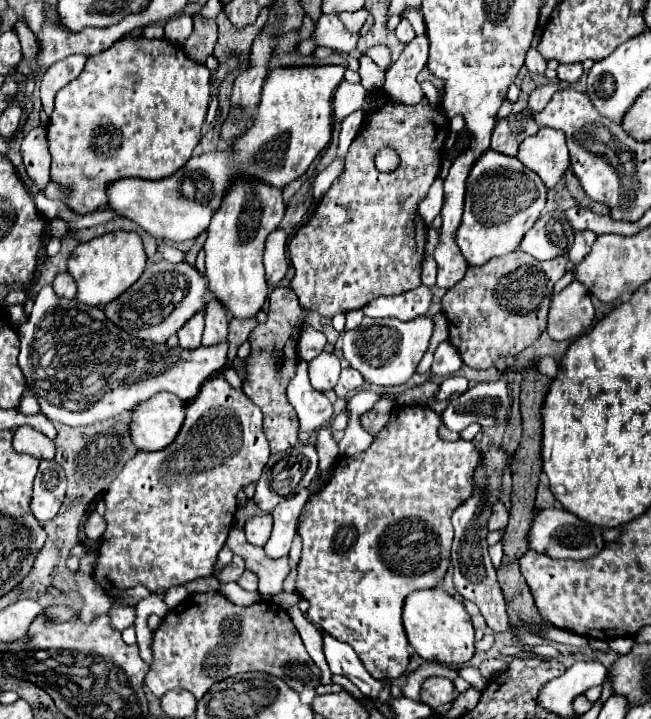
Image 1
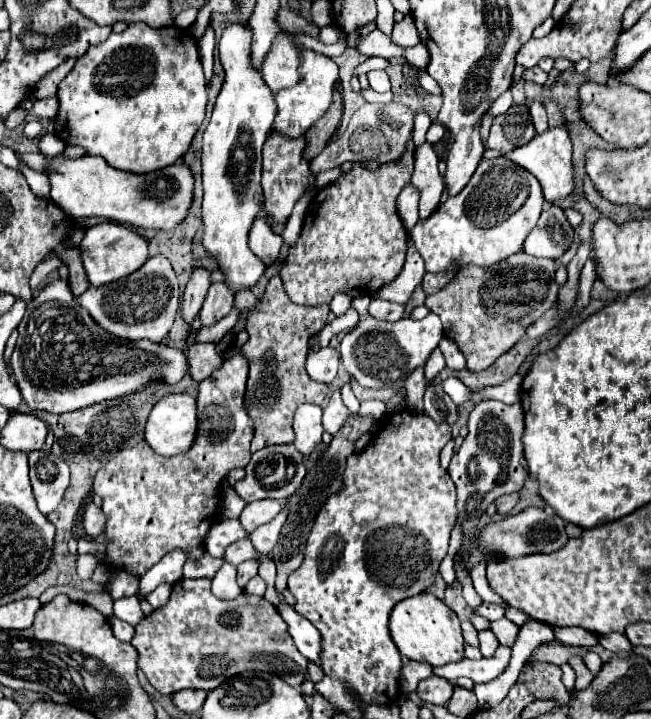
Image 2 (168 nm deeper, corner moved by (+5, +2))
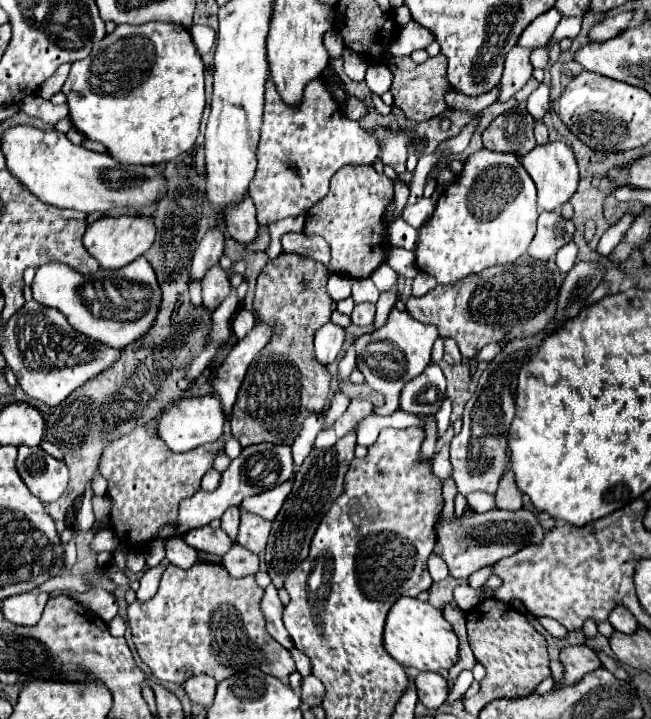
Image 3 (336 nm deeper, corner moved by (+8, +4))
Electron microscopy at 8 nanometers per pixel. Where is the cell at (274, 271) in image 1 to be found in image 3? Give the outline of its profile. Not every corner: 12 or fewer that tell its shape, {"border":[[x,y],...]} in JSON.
{"border":[[246,196],[224,212],[234,240],[252,242],[258,232],[256,208]]}

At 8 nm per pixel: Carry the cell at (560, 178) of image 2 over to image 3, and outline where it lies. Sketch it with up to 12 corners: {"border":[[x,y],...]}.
{"border":[[564,142],[520,158],[538,188],[538,210],[566,204],[578,186]]}

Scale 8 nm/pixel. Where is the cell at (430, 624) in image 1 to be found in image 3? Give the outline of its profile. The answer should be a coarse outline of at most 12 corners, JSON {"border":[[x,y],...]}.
{"border":[[418,598],[390,608],[384,648],[404,668],[458,662],[442,610]]}

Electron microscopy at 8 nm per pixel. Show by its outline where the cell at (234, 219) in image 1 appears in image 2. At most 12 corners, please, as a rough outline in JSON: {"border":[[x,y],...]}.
{"border":[[249,26],[219,42],[225,82],[203,134],[203,248],[231,292],[265,272],[263,210],[277,114]]}

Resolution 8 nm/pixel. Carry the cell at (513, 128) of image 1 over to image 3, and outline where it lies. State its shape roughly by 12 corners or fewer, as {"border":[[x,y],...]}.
{"border":[[518,104],[490,122],[484,148],[524,156],[536,146],[534,118]]}

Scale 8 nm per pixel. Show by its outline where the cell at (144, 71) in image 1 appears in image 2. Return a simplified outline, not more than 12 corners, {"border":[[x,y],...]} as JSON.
{"border":[[129,24],[77,58],[57,136],[175,164],[205,118],[191,32]]}

